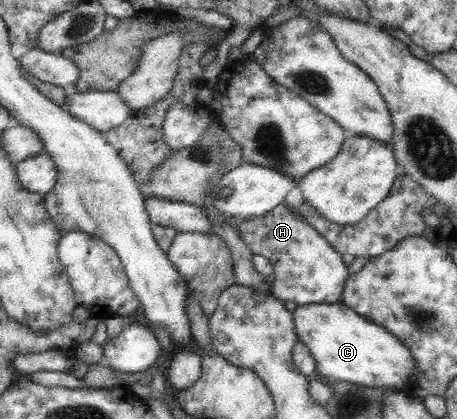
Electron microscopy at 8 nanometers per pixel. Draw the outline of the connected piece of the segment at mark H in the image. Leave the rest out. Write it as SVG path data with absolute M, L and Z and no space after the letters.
M286 202L256 219L236 221L242 241L253 255L267 258L274 271L272 296L282 302L307 304L340 303L346 280L350 276L342 256L328 244L312 225L307 224Z

